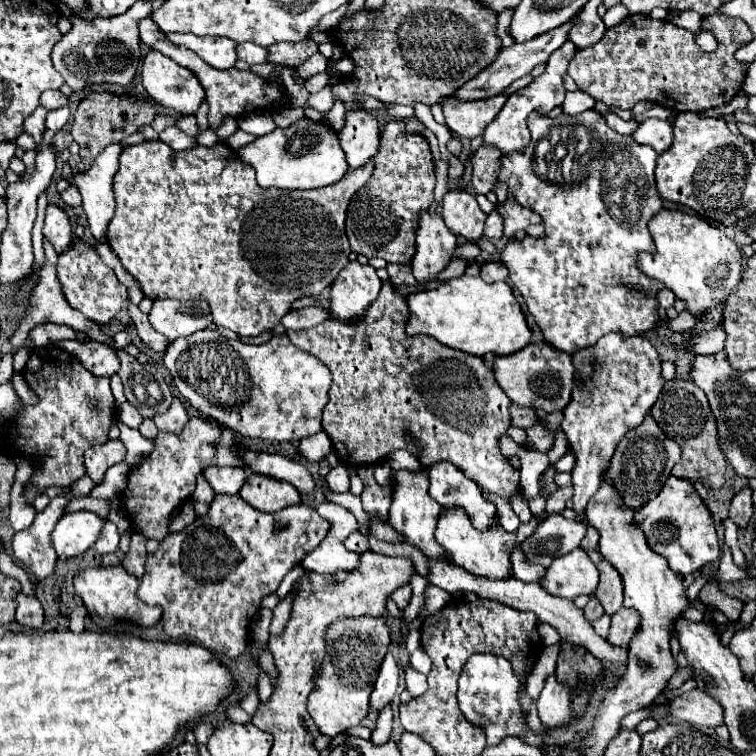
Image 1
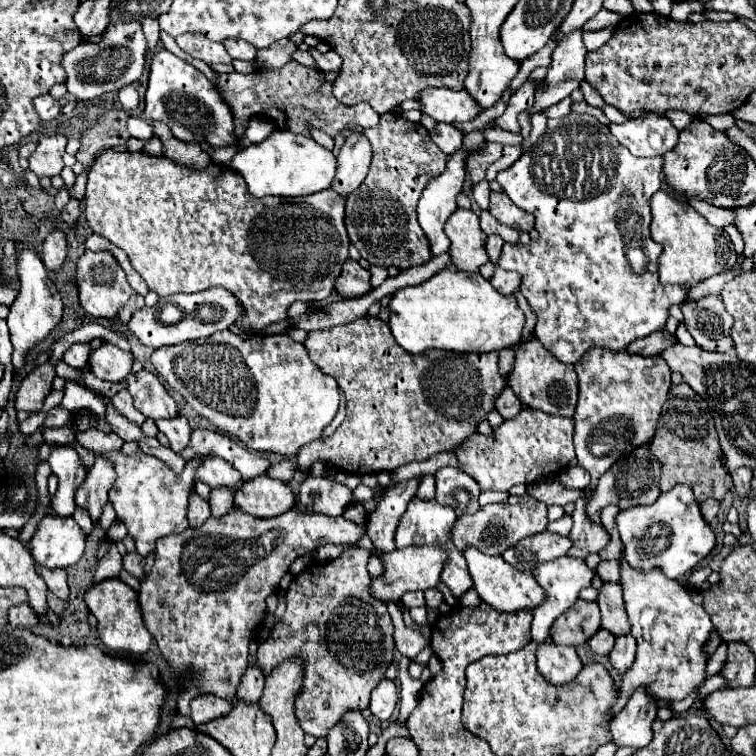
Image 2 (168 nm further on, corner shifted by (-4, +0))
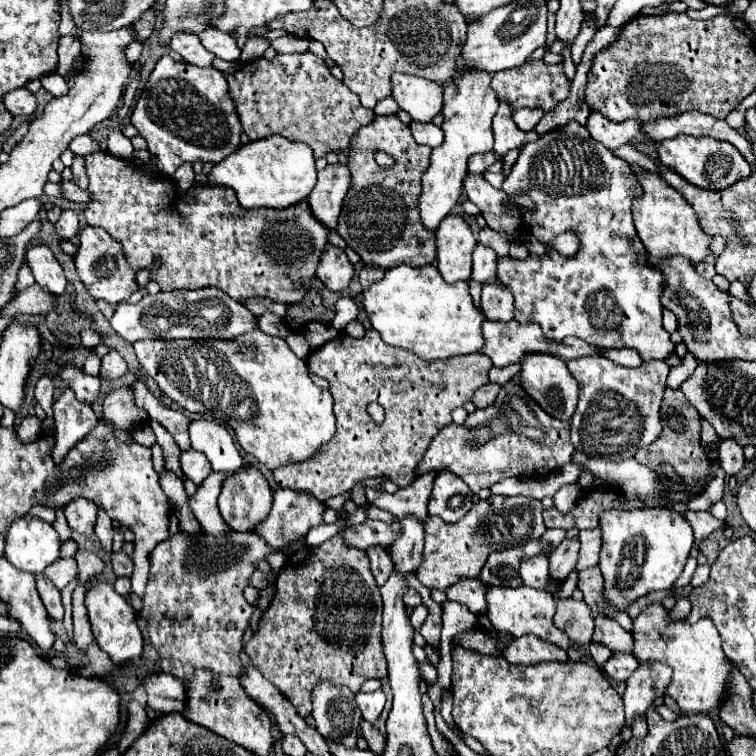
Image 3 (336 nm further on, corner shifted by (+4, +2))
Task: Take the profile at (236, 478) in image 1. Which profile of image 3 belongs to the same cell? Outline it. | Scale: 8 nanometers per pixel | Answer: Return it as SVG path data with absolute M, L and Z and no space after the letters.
M188 450L188 452L182 452L180 454L180 464L182 464L182 472L186 478L190 478L196 486L200 486L208 474L212 472L210 470L210 462L206 462L206 456L204 454L198 454L196 450Z

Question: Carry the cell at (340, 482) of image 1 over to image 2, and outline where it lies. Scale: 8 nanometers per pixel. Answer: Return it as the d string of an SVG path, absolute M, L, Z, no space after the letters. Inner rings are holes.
M310 476L302 482L300 492L296 494L294 508L298 512L318 512L334 518L334 516L342 516L344 508L350 504L350 496L352 496L350 488L332 482L328 478ZM304 500L306 500L306 508L304 508Z

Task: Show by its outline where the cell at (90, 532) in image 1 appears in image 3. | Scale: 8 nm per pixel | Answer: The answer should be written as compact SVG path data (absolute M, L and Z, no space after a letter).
M22 516L6 534L6 558L20 570L40 574L46 566L60 560L62 540L56 528L32 516Z

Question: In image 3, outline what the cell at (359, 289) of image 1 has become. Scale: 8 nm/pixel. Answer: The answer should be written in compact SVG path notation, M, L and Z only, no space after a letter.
M328 244L322 254L316 276L324 282L324 286L330 292L342 292L344 288L348 288L348 284L354 276L354 266L350 264L344 250Z

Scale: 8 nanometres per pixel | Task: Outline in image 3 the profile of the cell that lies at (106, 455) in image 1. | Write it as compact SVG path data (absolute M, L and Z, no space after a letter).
M74 498L70 504L64 506L64 514L66 514L70 528L74 528L76 532L80 532L84 536L94 534L96 510L98 508L88 498Z

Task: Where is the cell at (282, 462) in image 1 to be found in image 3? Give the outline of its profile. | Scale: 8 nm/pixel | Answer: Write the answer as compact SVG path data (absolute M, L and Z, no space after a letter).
M192 420L190 442L194 450L202 452L210 460L212 470L236 472L244 466L244 458L238 454L230 432L222 424L210 420Z

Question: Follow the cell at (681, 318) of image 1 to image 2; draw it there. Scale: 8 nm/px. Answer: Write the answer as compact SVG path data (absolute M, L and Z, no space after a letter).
M708 294L696 302L682 302L680 310L696 346L708 352L728 352L734 348L730 338L734 318L726 312L722 296Z

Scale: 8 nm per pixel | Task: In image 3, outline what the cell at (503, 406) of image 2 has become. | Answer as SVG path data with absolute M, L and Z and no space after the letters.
M492 382L486 384L486 386L482 386L482 388L478 388L476 394L474 394L474 404L478 408L492 406L494 404L494 398L498 396L498 390L500 390L500 386L498 384L492 384Z

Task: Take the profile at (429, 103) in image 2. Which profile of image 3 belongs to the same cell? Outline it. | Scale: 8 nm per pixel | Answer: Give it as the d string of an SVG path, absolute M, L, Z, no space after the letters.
M410 74L392 76L392 98L414 122L432 122L442 112L444 88L432 80Z

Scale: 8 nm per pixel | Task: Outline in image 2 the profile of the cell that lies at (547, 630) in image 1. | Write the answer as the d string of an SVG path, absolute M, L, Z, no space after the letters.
M578 600L570 610L560 614L552 626L554 644L586 644L600 628L600 608L596 602Z

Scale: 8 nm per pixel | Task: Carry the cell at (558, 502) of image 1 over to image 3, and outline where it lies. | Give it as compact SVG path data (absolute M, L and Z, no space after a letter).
M486 586L486 602L488 602L488 618L496 630L504 630L510 634L534 634L542 640L548 640L564 650L568 650L568 636L558 630L552 622L556 612L556 600L552 594L544 590L534 590L528 586L520 588L504 588L504 586Z

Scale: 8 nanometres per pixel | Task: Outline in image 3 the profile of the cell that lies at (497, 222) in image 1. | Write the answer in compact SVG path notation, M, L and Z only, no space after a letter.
M478 244L472 254L472 280L494 282L496 280L496 252L484 244Z

